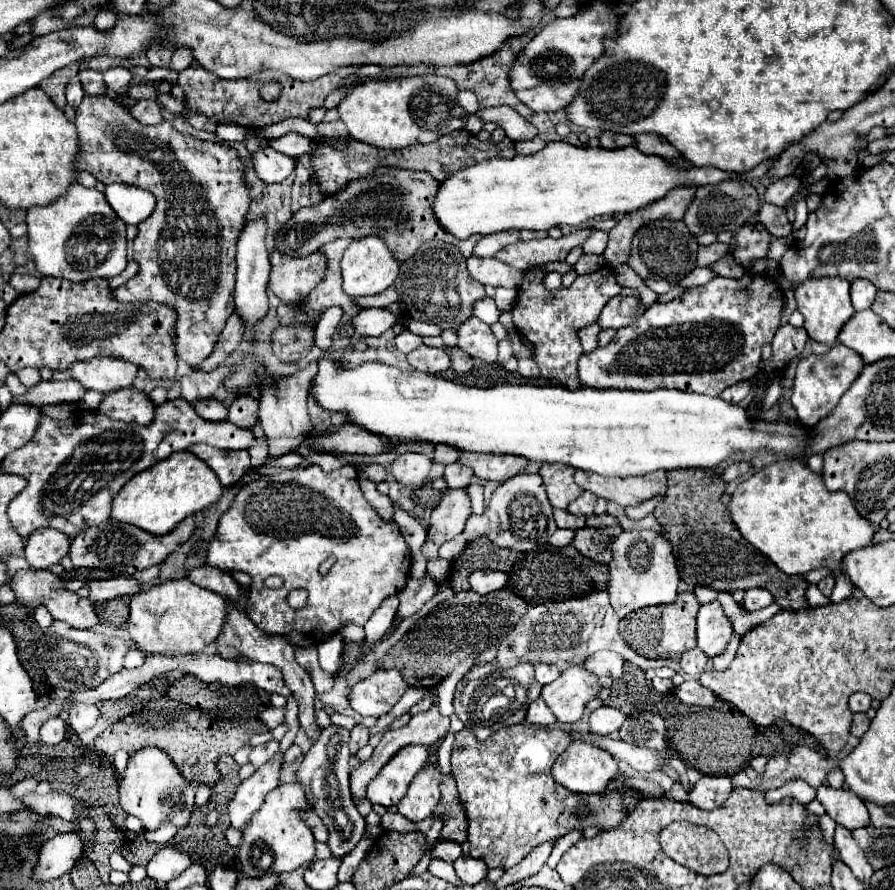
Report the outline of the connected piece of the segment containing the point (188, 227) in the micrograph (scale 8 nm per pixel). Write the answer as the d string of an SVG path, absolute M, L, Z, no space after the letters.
M86 94L76 108L74 124L80 136L80 154L74 162L78 170L90 172L102 184L134 184L156 196L156 208L152 216L138 226L138 236L134 240L134 260L140 264L140 272L124 286L116 288L114 296L118 302L154 300L172 304L178 312L176 354L196 368L210 356L228 316L234 312L236 240L244 228L244 216L250 206L242 162L232 146L196 140L178 132L166 120L158 126L142 126L124 106L108 96Z

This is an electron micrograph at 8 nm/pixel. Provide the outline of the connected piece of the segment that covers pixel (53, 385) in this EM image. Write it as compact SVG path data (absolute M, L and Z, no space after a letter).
M68 378L68 380L50 380L50 382L40 382L38 386L34 388L28 388L26 394L14 398L14 400L20 400L20 402L30 402L34 406L38 404L56 404L56 402L78 402L82 396L84 396L86 388Z

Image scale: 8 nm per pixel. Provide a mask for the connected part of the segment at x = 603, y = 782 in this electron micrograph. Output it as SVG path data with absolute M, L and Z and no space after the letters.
M570 742L552 766L552 776L560 786L582 794L602 792L618 774L616 760L586 742Z

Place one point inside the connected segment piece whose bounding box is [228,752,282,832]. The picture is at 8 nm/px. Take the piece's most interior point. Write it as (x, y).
(251, 793)

